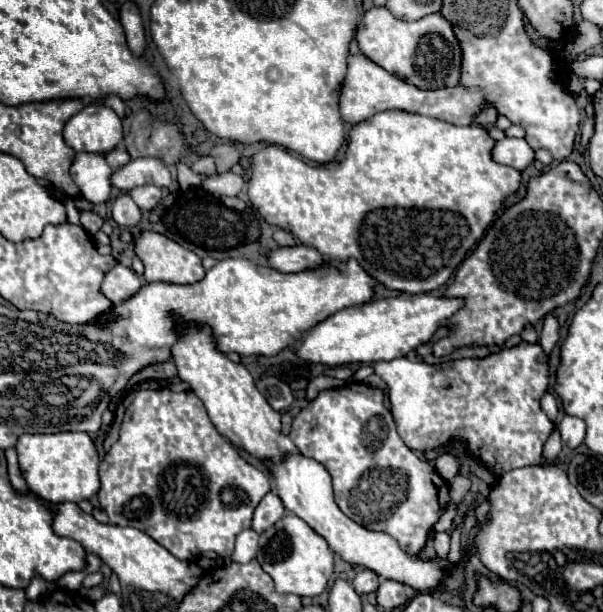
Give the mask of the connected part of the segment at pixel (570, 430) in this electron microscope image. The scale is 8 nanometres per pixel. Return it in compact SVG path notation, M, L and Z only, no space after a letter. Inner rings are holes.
M564 415L564 419L562 419L562 423L560 423L558 431L560 431L560 437L562 437L564 445L566 445L566 447L570 447L570 449L576 449L578 445L582 445L582 443L584 443L586 423L584 423L582 419L578 419L578 417Z

